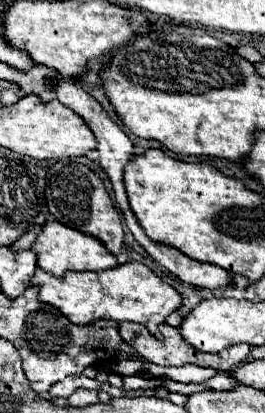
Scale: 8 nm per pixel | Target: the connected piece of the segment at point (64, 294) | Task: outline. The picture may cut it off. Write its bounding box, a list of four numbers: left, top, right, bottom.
[31,261,183,335]

